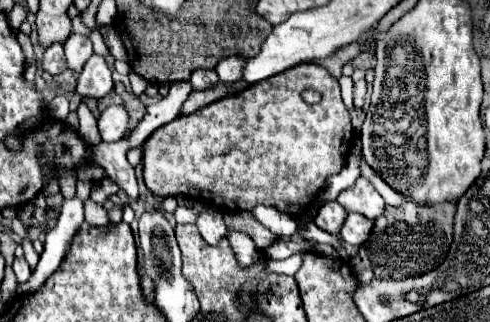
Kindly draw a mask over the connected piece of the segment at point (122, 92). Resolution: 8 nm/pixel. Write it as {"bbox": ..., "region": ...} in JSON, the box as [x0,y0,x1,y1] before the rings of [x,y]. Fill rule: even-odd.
{"bbox":[114,83,146,136],"region":[[[122,83],[115,84],[114,91],[123,98],[124,106],[127,108],[127,112],[129,112],[129,128],[125,133],[125,136],[127,136],[143,119],[146,107],[139,101],[137,96],[127,93]]]}

